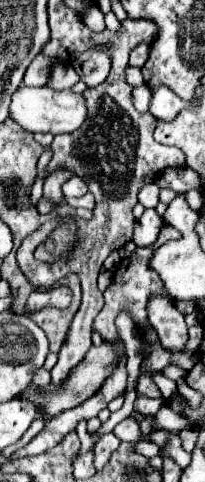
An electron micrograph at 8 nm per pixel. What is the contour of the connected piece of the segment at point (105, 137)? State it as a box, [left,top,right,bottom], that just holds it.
[17,35,185,385]

